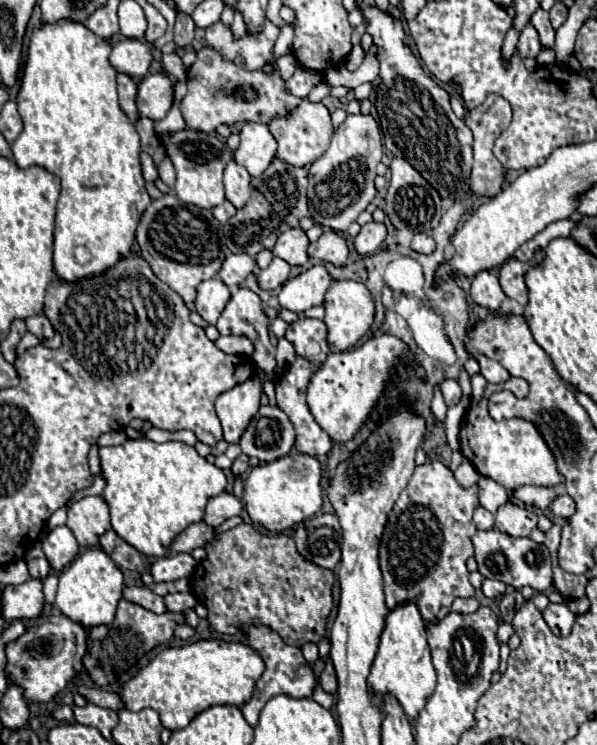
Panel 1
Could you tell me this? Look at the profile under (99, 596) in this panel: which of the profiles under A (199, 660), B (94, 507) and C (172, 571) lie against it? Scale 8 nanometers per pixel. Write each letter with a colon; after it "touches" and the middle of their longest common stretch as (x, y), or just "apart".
A: apart
B: touches (90, 547)
C: apart

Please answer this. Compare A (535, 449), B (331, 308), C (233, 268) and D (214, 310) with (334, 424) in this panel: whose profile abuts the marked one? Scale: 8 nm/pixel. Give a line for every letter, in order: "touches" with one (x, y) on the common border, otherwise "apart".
A: apart
B: touches (346, 351)
C: apart
D: apart

